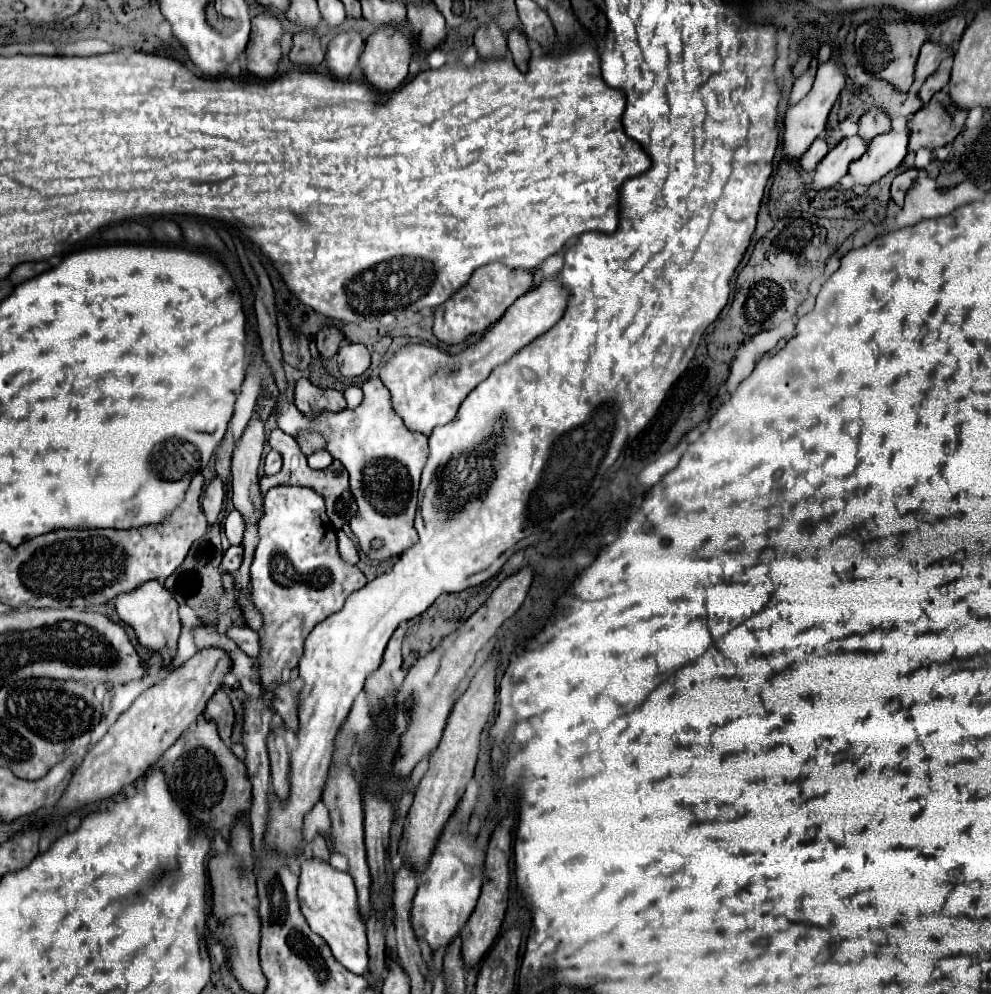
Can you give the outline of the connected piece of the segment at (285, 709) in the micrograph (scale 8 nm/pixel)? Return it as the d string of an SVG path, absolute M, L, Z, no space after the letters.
M282 683L276 691L274 709L284 719L284 725L292 731L296 731L296 701L298 701L298 695L292 693L286 683Z

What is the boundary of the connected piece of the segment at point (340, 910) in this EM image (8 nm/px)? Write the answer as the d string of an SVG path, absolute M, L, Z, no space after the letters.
M304 859L300 871L298 899L302 915L306 917L310 929L320 935L338 963L342 963L348 971L362 975L368 971L368 943L366 943L366 925L358 913L356 889L354 881L348 873L334 869L330 863L322 859Z

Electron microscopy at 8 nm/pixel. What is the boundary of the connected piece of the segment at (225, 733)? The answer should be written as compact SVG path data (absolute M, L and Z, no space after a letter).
M218 689L210 701L206 703L206 711L204 711L204 717L216 721L218 725L218 733L220 733L220 739L230 747L230 733L232 733L232 725L234 725L234 711L232 711L232 705L230 705L230 699L228 695Z

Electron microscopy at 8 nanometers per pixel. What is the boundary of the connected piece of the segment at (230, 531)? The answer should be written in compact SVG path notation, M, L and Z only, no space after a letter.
M233 510L224 521L224 533L230 545L240 545L240 537L244 533L244 519L239 511Z

